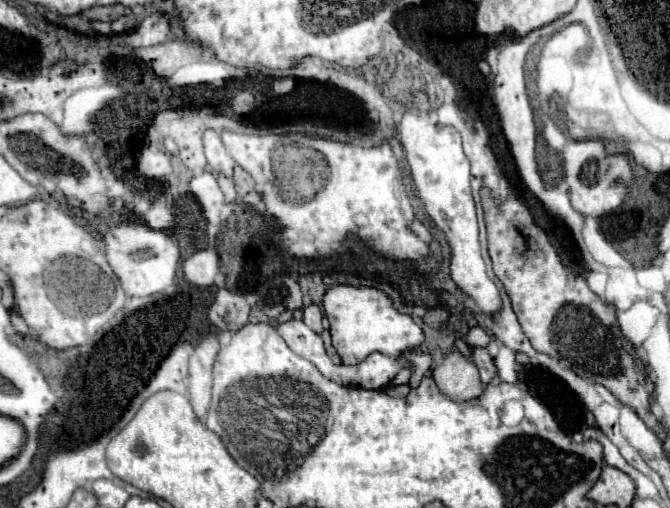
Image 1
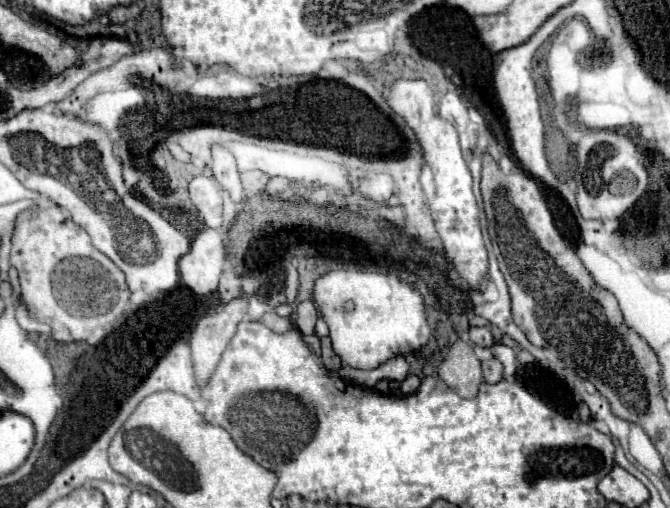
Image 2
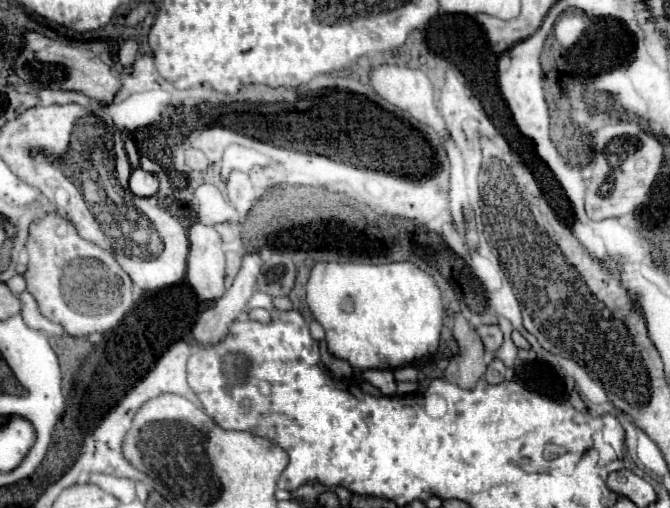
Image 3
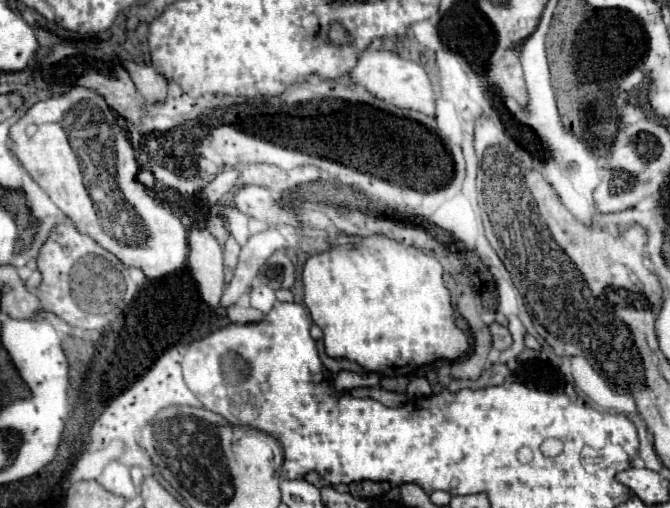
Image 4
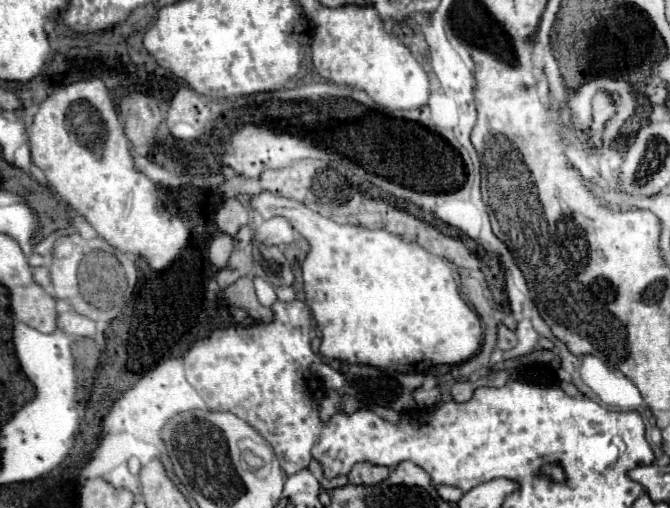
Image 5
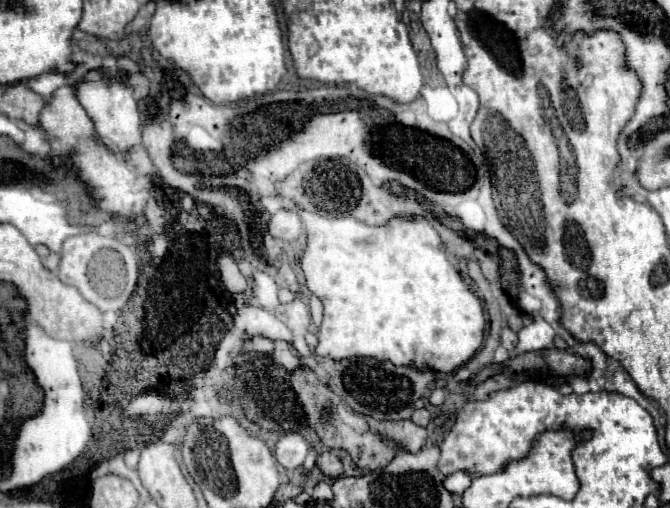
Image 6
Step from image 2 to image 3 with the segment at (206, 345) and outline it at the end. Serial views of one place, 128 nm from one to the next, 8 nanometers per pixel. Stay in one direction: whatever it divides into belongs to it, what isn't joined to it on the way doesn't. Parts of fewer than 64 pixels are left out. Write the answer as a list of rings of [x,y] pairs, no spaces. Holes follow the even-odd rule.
[[[246,252],[242,266],[234,278],[234,284],[224,292],[214,306],[206,308],[192,334],[198,344],[216,344],[226,338],[230,324],[248,310],[248,300],[256,288],[256,276],[260,274],[262,258],[260,252]]]

